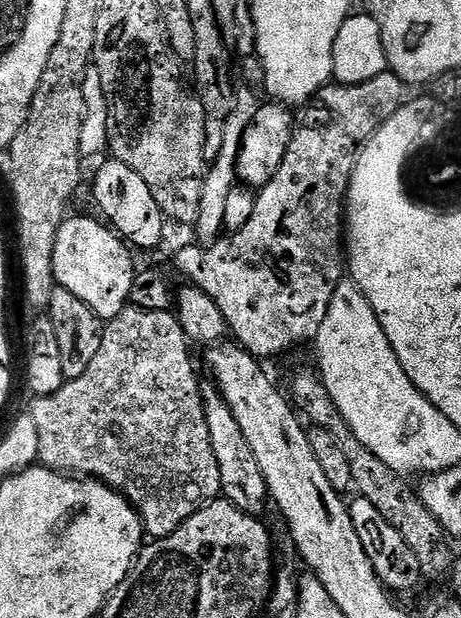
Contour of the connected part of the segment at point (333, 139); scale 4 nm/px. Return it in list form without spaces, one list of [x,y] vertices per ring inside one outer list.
[[[391,72],[371,76],[371,80],[363,80],[363,84],[351,84],[342,86],[340,84],[330,84],[318,92],[316,101],[325,105],[325,110],[333,119],[326,126],[305,126],[294,129],[293,138],[287,144],[287,152],[283,156],[283,164],[279,164],[279,172],[271,176],[271,180],[265,186],[260,187],[257,199],[255,200],[255,213],[251,220],[243,224],[243,228],[226,233],[215,242],[198,245],[198,250],[185,250],[177,258],[177,270],[185,277],[185,280],[195,280],[200,290],[207,292],[211,300],[215,300],[215,308],[223,312],[223,320],[230,335],[234,334],[236,345],[241,346],[258,360],[273,358],[276,354],[285,354],[288,350],[293,350],[296,346],[301,346],[304,342],[312,343],[317,337],[319,328],[323,328],[323,319],[327,317],[327,308],[331,308],[331,296],[335,296],[335,288],[347,274],[347,246],[343,241],[343,219],[347,214],[347,199],[349,196],[349,181],[353,175],[353,163],[359,147],[368,142],[369,138],[378,126],[382,126],[394,112],[400,108],[401,103],[406,101],[406,83],[401,81],[399,76]]]

